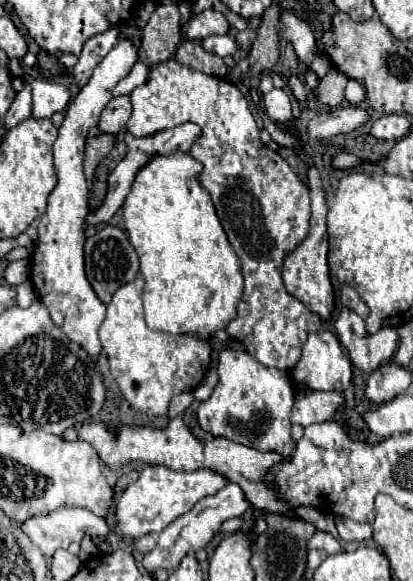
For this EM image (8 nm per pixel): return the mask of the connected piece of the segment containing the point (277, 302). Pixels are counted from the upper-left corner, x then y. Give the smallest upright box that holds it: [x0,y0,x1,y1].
[126,60,322,368]

